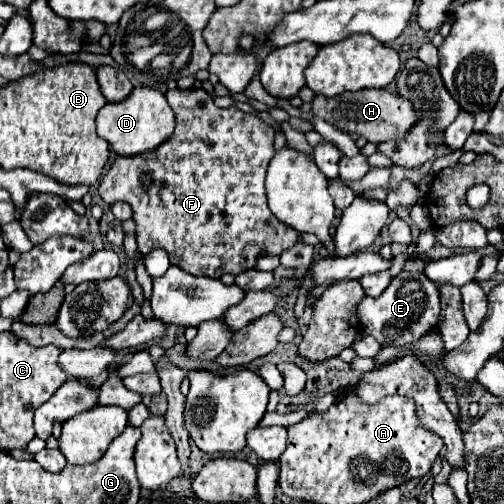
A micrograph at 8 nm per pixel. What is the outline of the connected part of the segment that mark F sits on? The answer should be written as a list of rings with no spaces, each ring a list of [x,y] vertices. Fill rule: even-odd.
[[[176,88],[176,90],[168,90],[166,98],[168,98],[168,104],[170,104],[172,112],[176,114],[176,130],[174,130],[172,140],[164,142],[160,148],[156,148],[156,150],[150,152],[150,154],[140,154],[140,156],[130,156],[130,158],[118,156],[116,162],[112,164],[112,168],[108,170],[108,174],[102,178],[100,188],[98,188],[98,194],[102,196],[102,200],[104,200],[106,204],[126,202],[126,204],[132,206],[134,222],[136,222],[136,242],[138,242],[138,250],[140,250],[142,254],[148,254],[148,252],[152,252],[154,248],[162,248],[162,250],[168,254],[170,264],[178,266],[180,270],[184,270],[184,272],[188,272],[188,274],[192,274],[192,276],[220,278],[220,276],[224,276],[224,274],[234,274],[234,276],[238,276],[238,274],[250,270],[250,268],[256,264],[256,260],[260,258],[260,254],[264,254],[264,252],[266,252],[266,254],[282,254],[284,250],[292,248],[294,242],[298,240],[298,234],[296,234],[292,228],[286,228],[284,224],[280,224],[280,222],[272,216],[272,212],[270,212],[270,208],[268,208],[268,204],[266,204],[266,192],[264,192],[264,178],[266,178],[268,162],[272,160],[272,156],[274,156],[274,152],[276,152],[274,146],[272,146],[272,144],[274,144],[274,128],[268,126],[262,118],[258,118],[258,116],[254,116],[254,114],[246,114],[246,112],[238,110],[236,106],[218,108],[218,106],[212,102],[212,98],[210,98],[202,88],[198,88],[198,90],[178,90],[178,88]],[[140,174],[148,174],[148,176],[152,178],[152,184],[148,186],[148,190],[146,190],[146,186],[142,184]]]

